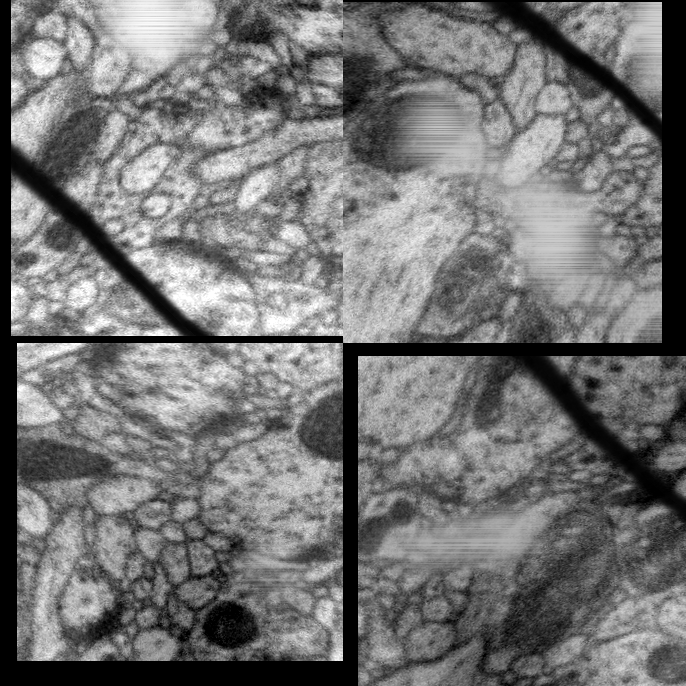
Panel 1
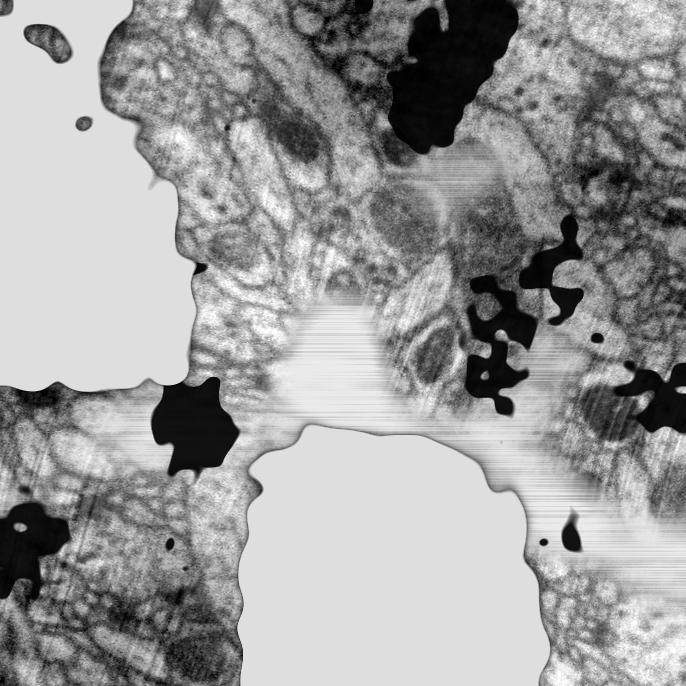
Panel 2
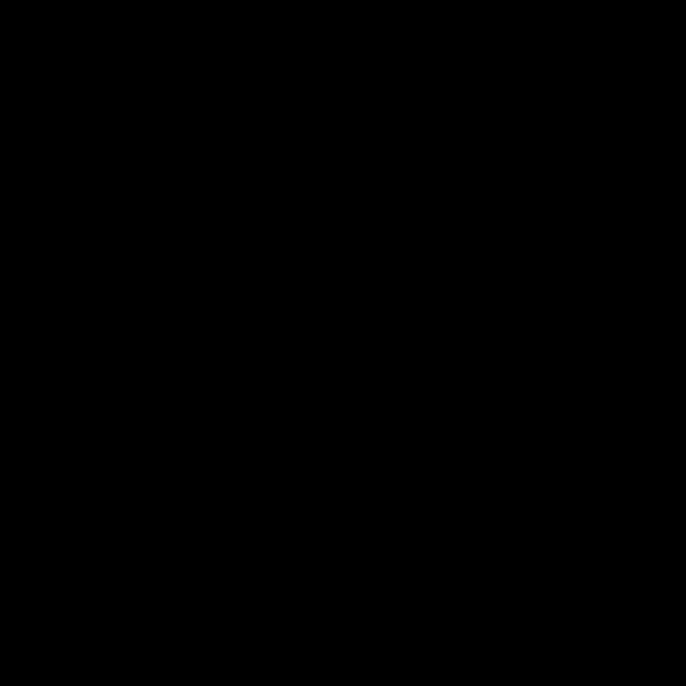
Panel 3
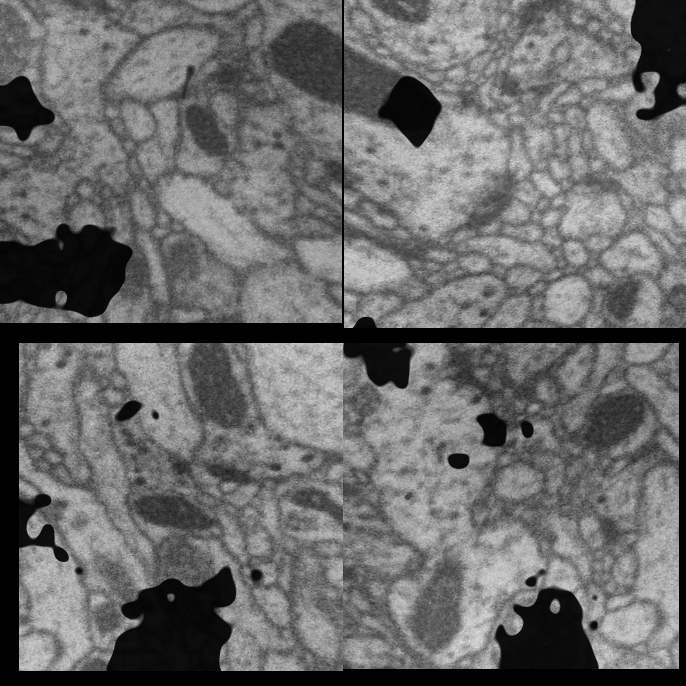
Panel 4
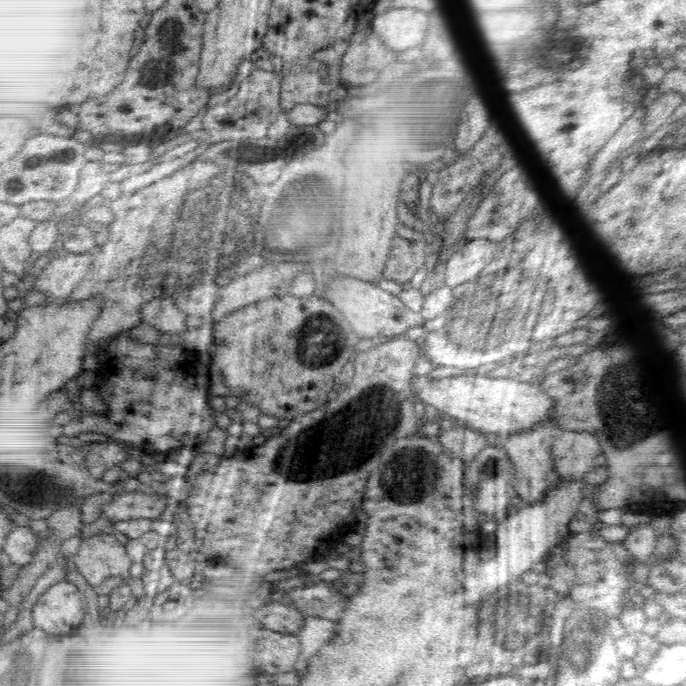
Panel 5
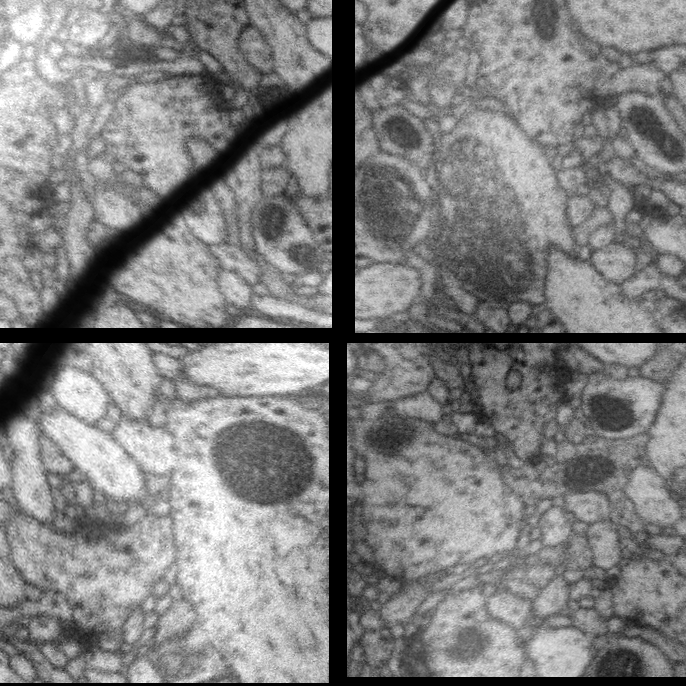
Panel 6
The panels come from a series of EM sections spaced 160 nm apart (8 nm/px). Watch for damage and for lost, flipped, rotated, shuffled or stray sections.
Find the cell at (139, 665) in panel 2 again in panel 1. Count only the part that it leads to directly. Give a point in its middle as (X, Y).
(483, 336)

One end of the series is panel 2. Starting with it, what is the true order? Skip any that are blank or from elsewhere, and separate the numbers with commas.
2, 6, 1, 5, 4

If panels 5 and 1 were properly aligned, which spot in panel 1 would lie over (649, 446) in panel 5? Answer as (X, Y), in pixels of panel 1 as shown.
(601, 105)

